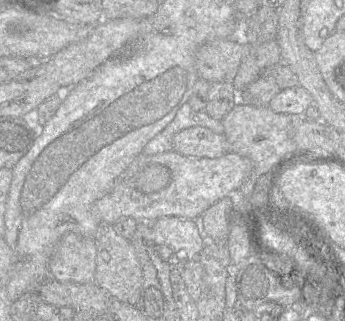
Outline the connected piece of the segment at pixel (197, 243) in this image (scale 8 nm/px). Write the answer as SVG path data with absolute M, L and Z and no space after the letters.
M165 216L151 223L151 228L154 250L171 266L198 259L205 244L199 220Z

